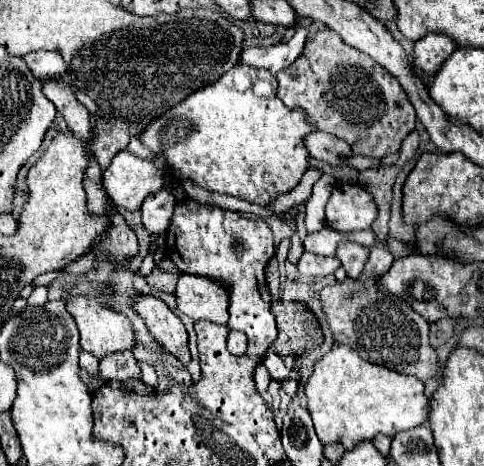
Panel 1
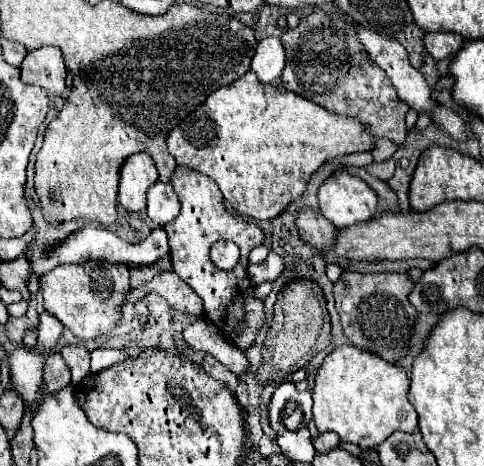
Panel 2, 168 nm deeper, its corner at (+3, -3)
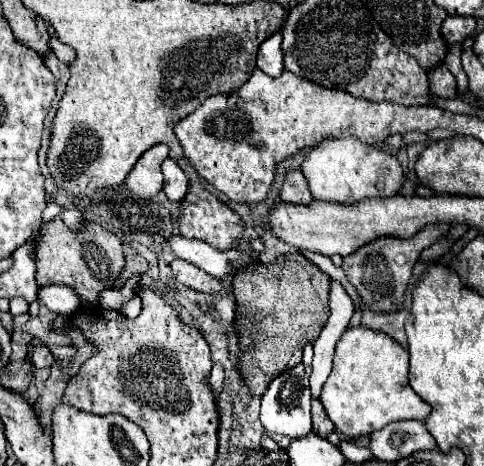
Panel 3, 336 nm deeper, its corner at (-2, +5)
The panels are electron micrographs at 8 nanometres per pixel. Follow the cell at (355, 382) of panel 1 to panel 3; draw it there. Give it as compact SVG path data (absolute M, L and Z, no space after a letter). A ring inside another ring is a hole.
M366 326L348 328L342 334L342 338L336 346L334 368L332 368L328 380L324 382L320 402L324 404L324 410L326 410L328 418L334 422L334 426L348 438L368 436L396 420L424 420L432 410L430 404L420 400L408 384L408 350L402 348L392 336L378 332L378 330L370 330Z

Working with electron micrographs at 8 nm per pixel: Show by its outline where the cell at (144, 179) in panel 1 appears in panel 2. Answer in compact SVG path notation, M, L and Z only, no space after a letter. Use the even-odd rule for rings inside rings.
M135 154L127 164L123 164L123 172L119 172L119 204L127 212L139 212L147 206L145 194L151 184L159 180L157 168L151 156Z

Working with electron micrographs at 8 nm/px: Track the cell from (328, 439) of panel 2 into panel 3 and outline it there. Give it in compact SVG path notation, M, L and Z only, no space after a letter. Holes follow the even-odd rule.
M312 398L312 424L314 424L314 434L318 434L320 438L326 438L330 432L334 432L334 424L326 416L318 398Z

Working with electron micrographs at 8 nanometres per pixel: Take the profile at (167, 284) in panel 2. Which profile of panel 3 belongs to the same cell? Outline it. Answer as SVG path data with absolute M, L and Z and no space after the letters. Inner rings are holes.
M180 258L172 262L172 274L174 274L174 278L178 282L182 282L182 284L198 290L198 292L212 294L212 292L216 292L216 290L222 288L222 284L216 278L212 278L204 270L196 268L194 264L188 264L186 260L180 260Z

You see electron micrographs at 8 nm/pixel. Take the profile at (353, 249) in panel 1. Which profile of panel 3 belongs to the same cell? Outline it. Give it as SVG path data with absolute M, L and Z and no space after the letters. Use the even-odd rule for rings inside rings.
M290 170L286 174L286 180L282 184L282 190L280 190L280 198L286 200L286 202L292 202L292 204L308 204L312 202L312 194L308 190L308 184L306 184L306 178L302 176L300 170Z

